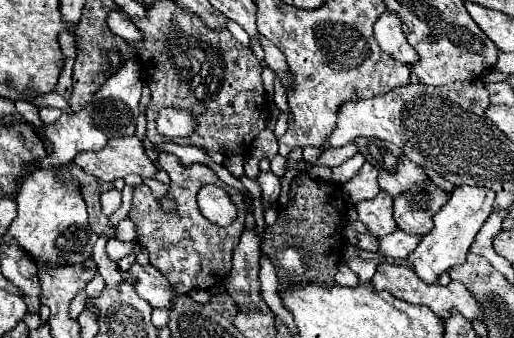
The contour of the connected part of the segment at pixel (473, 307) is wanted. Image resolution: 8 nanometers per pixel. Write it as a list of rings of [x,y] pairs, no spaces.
[[[386,262],[378,264],[378,270],[372,276],[372,282],[374,282],[376,290],[388,290],[390,294],[394,294],[396,298],[400,298],[404,302],[428,306],[442,320],[448,320],[452,316],[452,310],[460,312],[470,322],[472,320],[484,320],[484,306],[480,306],[476,296],[470,294],[470,290],[466,290],[466,286],[460,282],[450,282],[448,286],[426,284],[426,282],[420,282],[420,278],[416,278],[416,274],[412,274],[412,270],[408,270],[408,266],[396,266],[396,264],[386,264]]]

